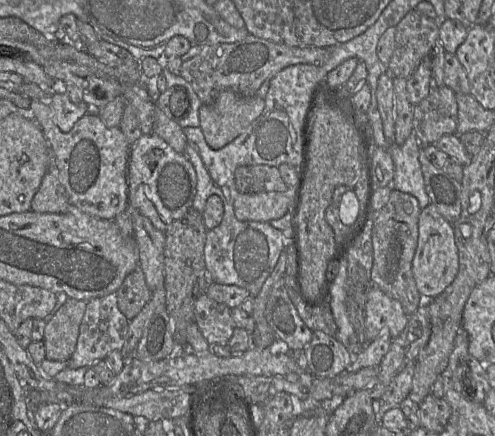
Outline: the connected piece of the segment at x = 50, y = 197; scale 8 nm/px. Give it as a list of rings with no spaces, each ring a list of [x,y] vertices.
[[[52,152],[52,163],[31,202],[31,210],[38,213],[64,213],[69,207],[67,192],[59,179],[59,170]]]

